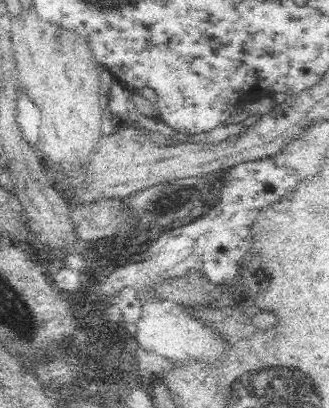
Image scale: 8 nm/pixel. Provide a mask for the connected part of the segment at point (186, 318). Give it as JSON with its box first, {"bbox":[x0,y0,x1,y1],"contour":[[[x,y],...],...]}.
{"bbox":[133,289,224,365],"contour":[[[142,289],[137,290],[137,297],[141,300],[141,318],[137,322],[137,329],[133,335],[139,346],[147,351],[153,350],[157,354],[172,362],[183,362],[187,359],[195,359],[199,364],[208,365],[213,361],[224,359],[224,342],[207,327],[201,319],[193,316],[191,310],[179,303],[165,300],[155,292],[147,295]]]}

